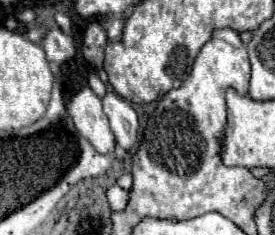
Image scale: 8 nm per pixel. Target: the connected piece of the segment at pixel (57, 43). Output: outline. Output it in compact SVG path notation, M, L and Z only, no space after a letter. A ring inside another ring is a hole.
M54 26L46 36L44 36L44 52L46 52L46 58L48 62L56 62L56 64L64 64L68 60L74 58L76 54L76 48L74 48L74 40L64 34L58 26Z

